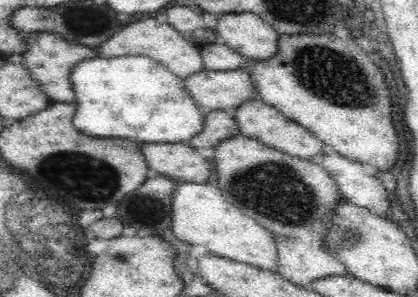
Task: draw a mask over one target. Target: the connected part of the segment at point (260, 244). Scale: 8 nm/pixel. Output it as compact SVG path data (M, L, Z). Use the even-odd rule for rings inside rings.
M181 181L171 197L171 221L173 235L187 243L203 245L209 254L272 272L278 269L273 234L229 203L217 185Z

